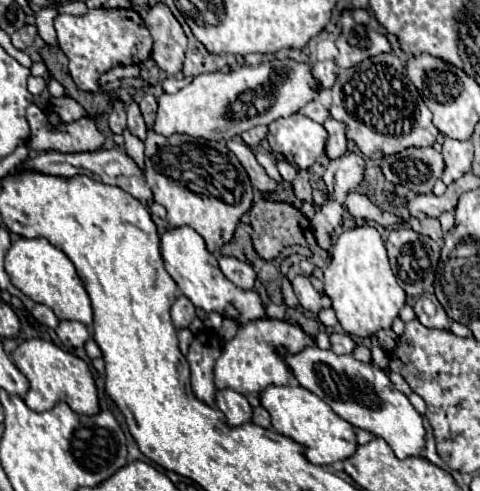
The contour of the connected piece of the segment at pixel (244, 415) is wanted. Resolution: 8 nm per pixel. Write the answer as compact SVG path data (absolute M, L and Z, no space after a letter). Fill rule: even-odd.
M220 389L216 393L216 407L226 415L228 423L234 427L248 423L252 417L252 407L248 405L246 397L232 389Z

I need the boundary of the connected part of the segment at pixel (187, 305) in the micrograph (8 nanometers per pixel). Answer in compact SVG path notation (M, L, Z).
M180 295L174 301L170 315L172 315L172 321L174 321L176 329L182 329L182 327L188 327L192 323L192 319L196 317L196 307L190 303L190 299Z

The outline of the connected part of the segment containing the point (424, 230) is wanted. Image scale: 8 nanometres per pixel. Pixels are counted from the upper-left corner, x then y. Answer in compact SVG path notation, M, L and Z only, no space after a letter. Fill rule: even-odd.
M408 219L408 223L410 223L410 227L416 231L416 233L420 233L420 235L426 235L426 237L432 237L432 239L436 239L436 241L440 241L442 239L442 229L440 229L440 223L438 223L438 219Z

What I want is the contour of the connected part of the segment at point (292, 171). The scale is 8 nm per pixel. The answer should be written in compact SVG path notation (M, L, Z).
M279 157L277 160L277 168L282 175L283 180L292 183L297 177L299 171L294 168L290 163L286 162L283 157Z

